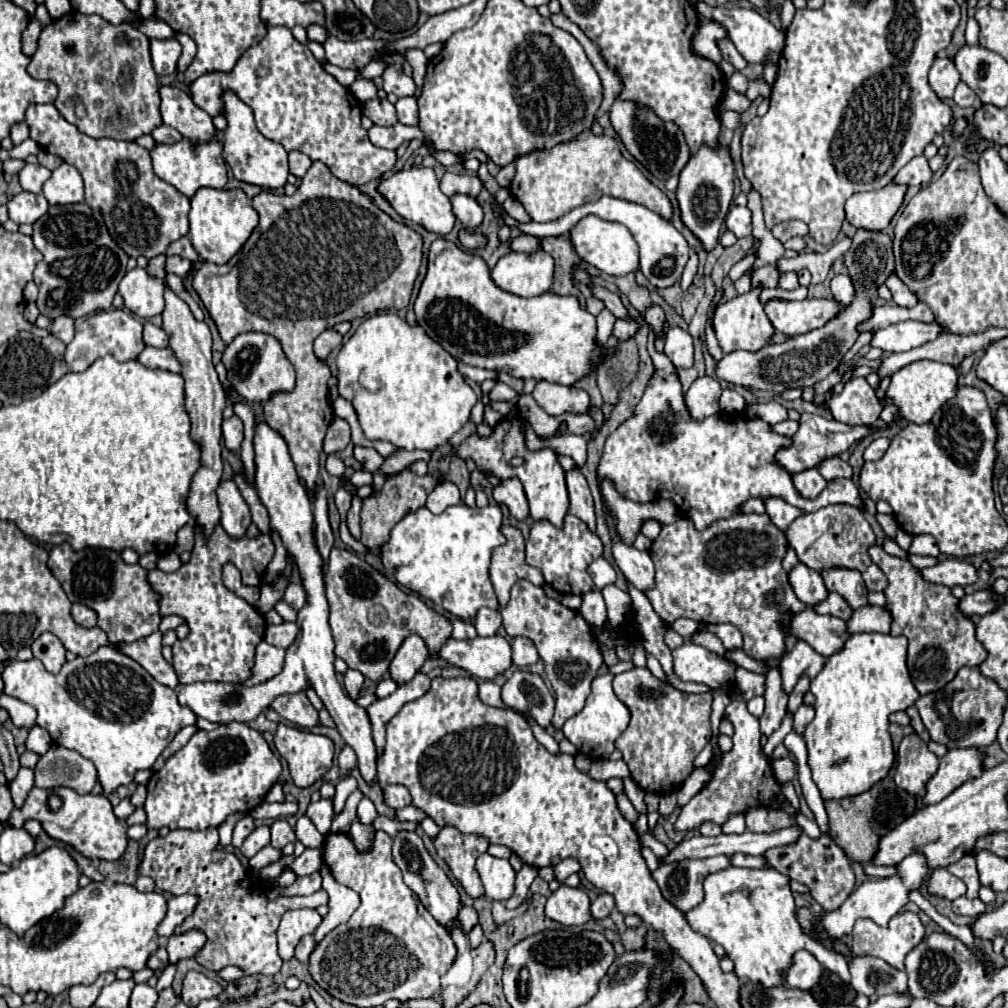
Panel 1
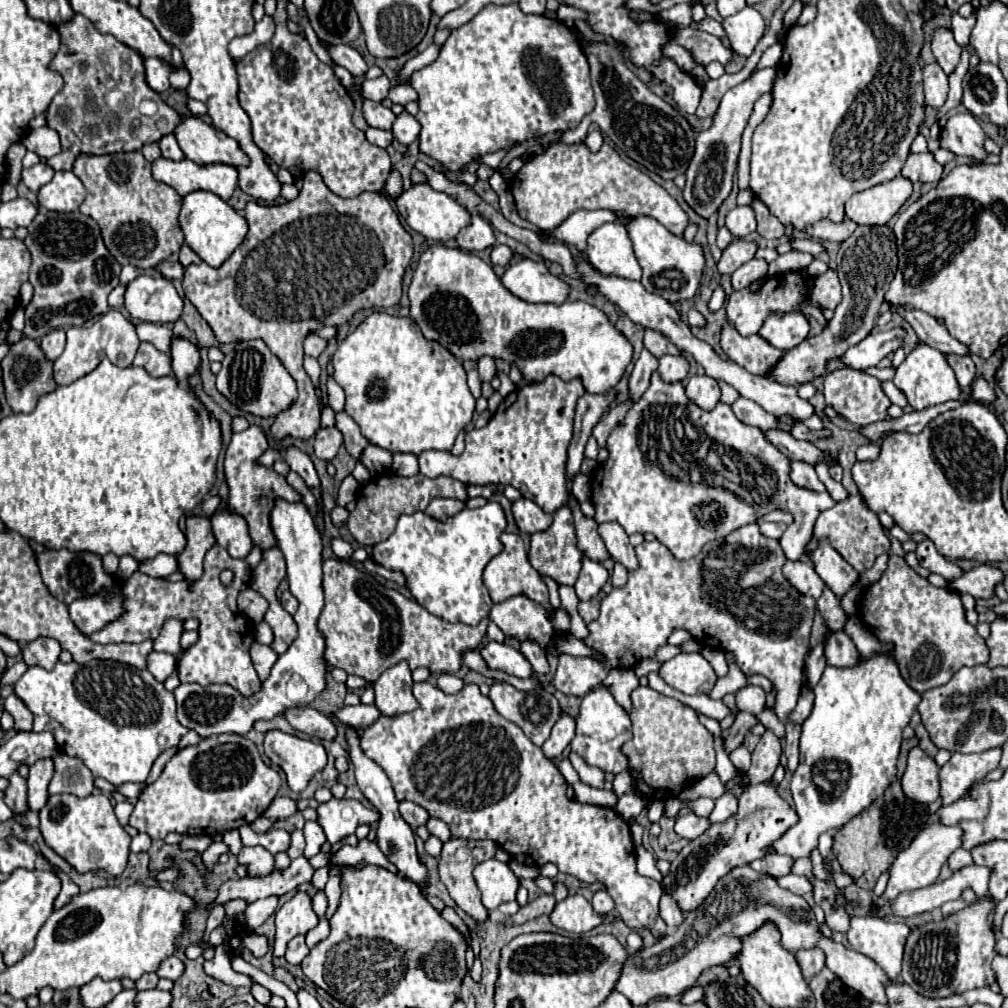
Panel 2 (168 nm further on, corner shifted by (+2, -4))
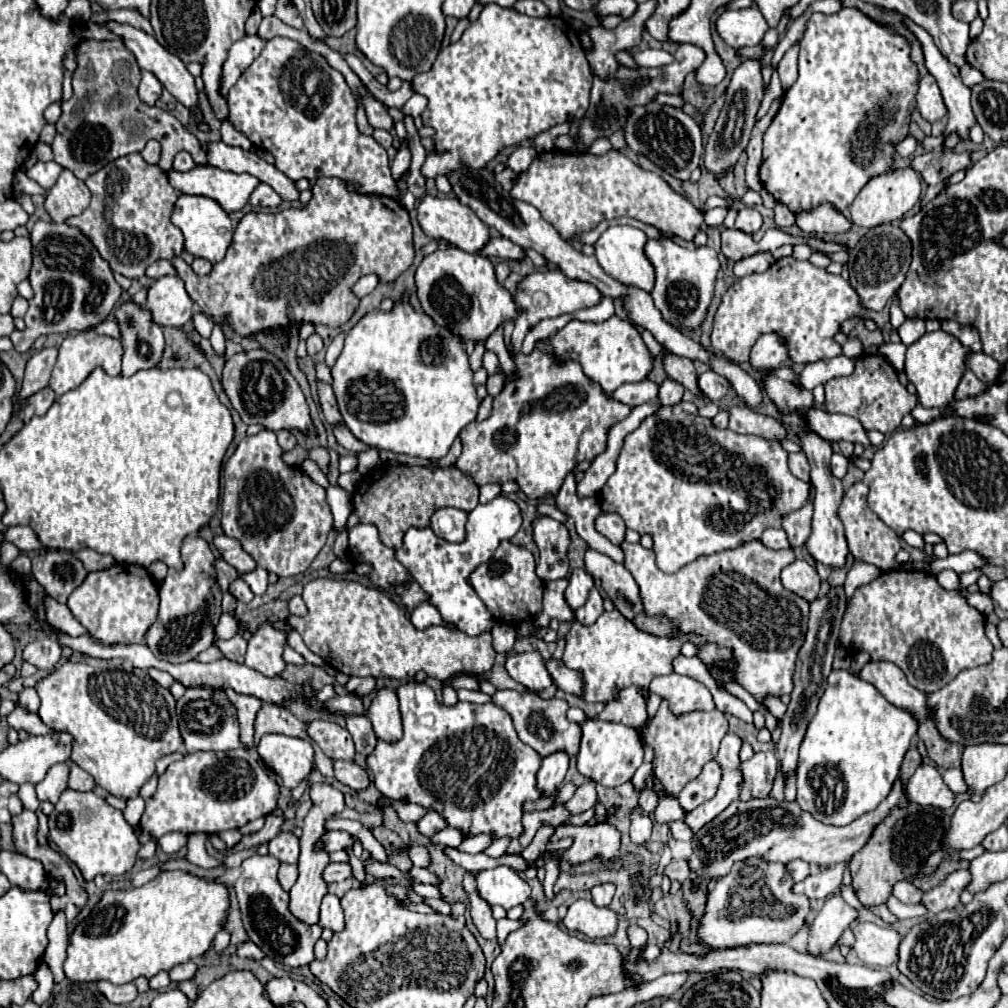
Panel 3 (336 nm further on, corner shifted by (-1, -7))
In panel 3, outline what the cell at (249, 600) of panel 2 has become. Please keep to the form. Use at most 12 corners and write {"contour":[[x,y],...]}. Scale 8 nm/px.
{"contour":[[241,579],[233,581],[229,591],[241,603],[253,599],[249,585]]}

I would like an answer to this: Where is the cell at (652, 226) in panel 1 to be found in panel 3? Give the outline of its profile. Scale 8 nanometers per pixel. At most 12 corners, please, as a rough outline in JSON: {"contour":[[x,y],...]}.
{"contour":[[647,239],[663,319],[697,329],[719,271],[715,249]]}

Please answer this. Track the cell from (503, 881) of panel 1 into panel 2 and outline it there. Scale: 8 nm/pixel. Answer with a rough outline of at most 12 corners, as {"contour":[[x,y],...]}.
{"contour":[[496,858],[474,868],[488,910],[514,900],[520,886]]}

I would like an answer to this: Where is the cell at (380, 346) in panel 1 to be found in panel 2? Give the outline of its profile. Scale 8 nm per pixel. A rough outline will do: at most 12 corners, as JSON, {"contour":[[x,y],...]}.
{"contour":[[372,312],[332,356],[346,414],[390,452],[450,450],[462,362]]}

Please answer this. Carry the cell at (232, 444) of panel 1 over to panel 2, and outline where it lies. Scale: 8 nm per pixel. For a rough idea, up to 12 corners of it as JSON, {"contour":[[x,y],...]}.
{"contour":[[260,426],[232,436],[224,476],[228,510],[242,516],[260,550],[276,546],[276,500],[302,502],[258,458]]}

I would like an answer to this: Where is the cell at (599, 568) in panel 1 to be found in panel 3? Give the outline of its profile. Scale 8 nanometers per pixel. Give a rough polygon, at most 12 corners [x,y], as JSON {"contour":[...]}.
{"contour":[[585,569],[569,573],[565,599],[573,609],[587,603],[595,579]]}

